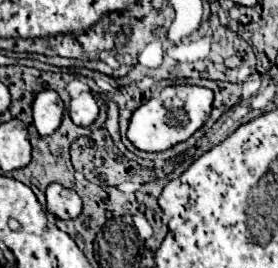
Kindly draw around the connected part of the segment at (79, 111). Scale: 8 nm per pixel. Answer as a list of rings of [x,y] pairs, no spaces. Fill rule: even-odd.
[[[86,91],[86,93],[80,93],[78,97],[74,97],[70,101],[68,113],[76,125],[80,125],[80,127],[92,125],[94,119],[98,117],[98,105],[96,105],[94,95]]]

